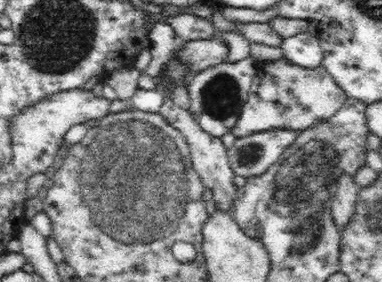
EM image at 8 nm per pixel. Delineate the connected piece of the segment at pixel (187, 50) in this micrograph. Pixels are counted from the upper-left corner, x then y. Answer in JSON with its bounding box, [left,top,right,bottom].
[178,36,229,73]

